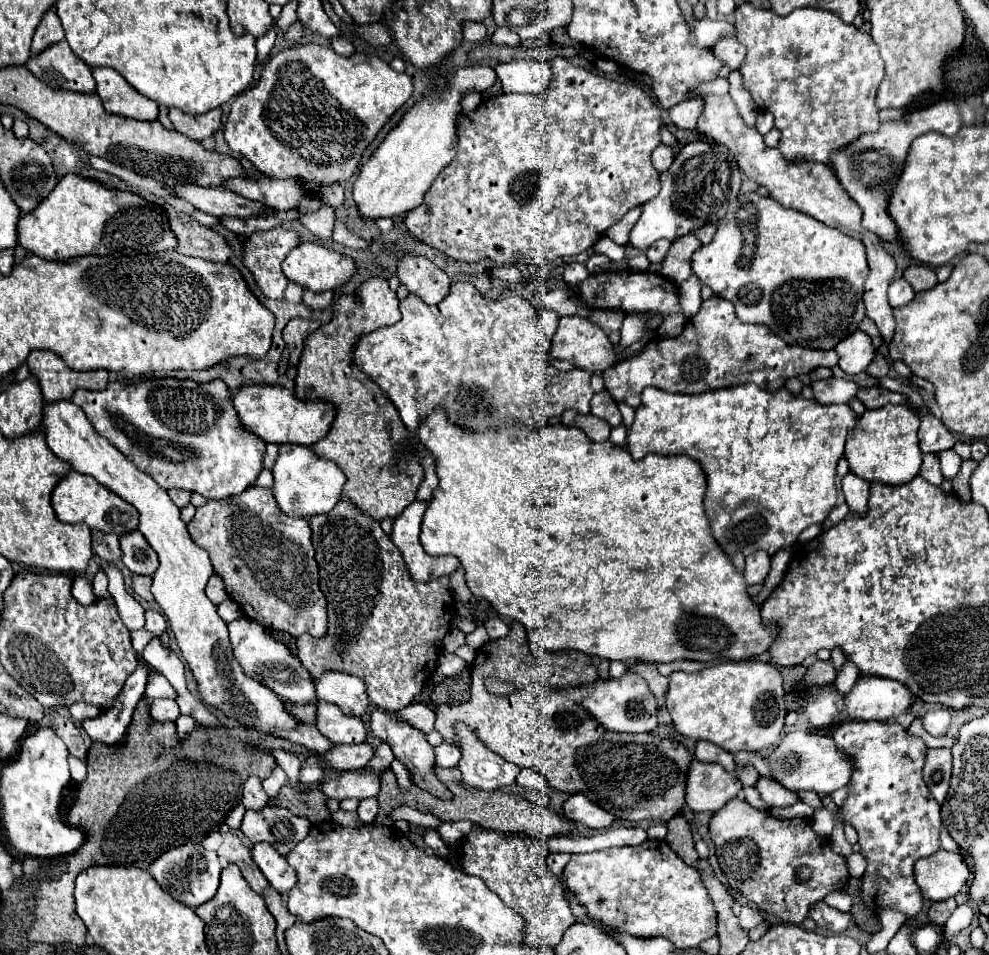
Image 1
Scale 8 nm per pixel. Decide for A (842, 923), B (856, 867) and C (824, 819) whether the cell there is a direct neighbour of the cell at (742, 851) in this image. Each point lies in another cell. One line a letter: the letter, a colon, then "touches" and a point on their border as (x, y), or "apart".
A: touches (812, 907)
B: touches (847, 868)
C: touches (816, 831)

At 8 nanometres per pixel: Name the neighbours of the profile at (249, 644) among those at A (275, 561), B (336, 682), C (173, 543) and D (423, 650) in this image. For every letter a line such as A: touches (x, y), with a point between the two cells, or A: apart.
A: touches (258, 623)
B: touches (315, 690)
C: touches (244, 670)
D: touches (305, 667)

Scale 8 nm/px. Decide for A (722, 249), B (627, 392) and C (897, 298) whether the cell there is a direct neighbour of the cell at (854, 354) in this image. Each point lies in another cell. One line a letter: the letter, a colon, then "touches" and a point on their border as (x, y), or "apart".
A: touches (846, 337)
B: touches (838, 356)
C: apart

